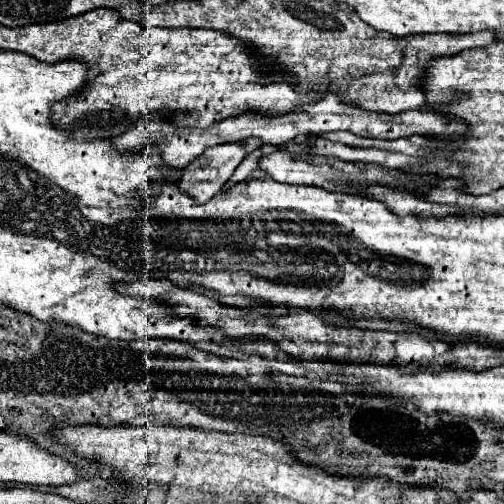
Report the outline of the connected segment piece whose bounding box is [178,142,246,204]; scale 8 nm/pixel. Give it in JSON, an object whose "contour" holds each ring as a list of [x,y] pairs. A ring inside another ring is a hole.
{"contour":[[[236,142],[208,148],[180,172],[178,186],[196,204],[206,204],[222,190],[244,158],[246,148]]]}

